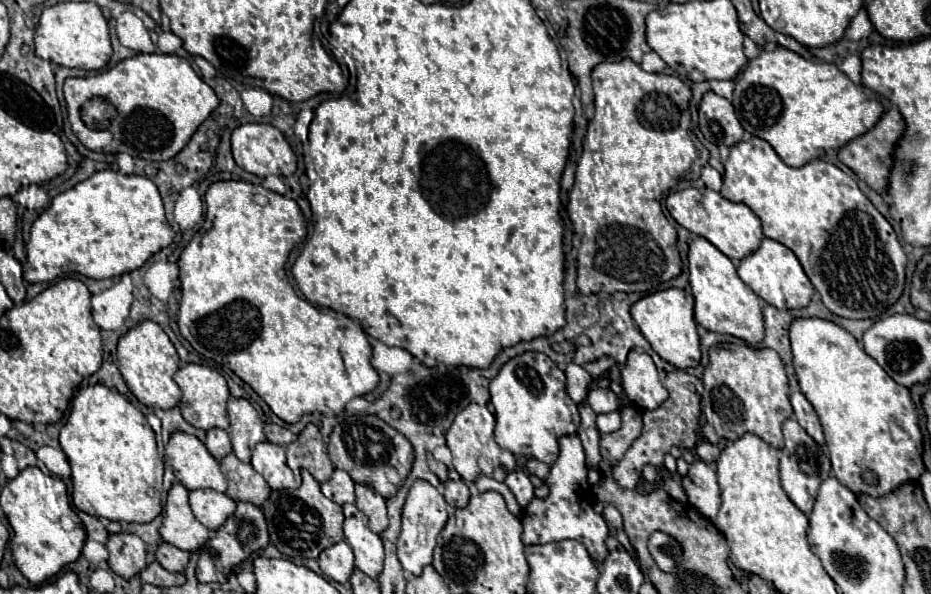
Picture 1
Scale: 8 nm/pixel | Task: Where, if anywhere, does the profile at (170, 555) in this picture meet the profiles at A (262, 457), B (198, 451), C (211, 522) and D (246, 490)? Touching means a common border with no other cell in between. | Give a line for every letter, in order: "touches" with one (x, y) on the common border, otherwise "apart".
A: apart
B: apart
C: apart
D: apart

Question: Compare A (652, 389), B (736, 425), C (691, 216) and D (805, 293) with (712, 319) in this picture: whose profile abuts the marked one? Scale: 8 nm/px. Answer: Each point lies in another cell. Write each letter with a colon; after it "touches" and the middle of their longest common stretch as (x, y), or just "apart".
A: apart
B: touches (748, 344)
C: touches (716, 247)
D: touches (747, 284)

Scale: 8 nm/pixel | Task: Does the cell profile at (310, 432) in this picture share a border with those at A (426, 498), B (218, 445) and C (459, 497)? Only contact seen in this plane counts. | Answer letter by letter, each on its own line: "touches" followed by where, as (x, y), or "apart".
A: apart
B: apart
C: apart

